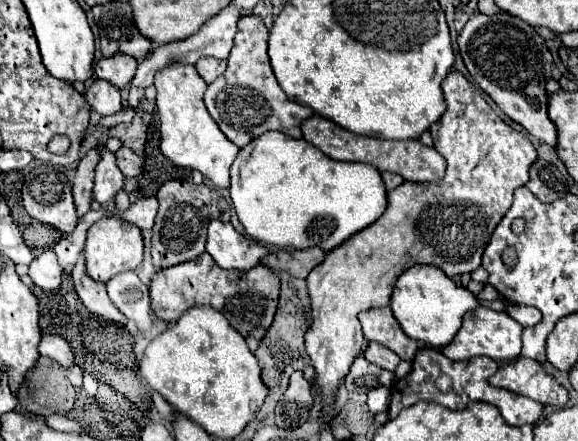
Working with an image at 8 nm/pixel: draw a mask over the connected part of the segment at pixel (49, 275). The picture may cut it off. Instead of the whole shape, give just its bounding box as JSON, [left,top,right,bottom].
[28,250,62,290]

